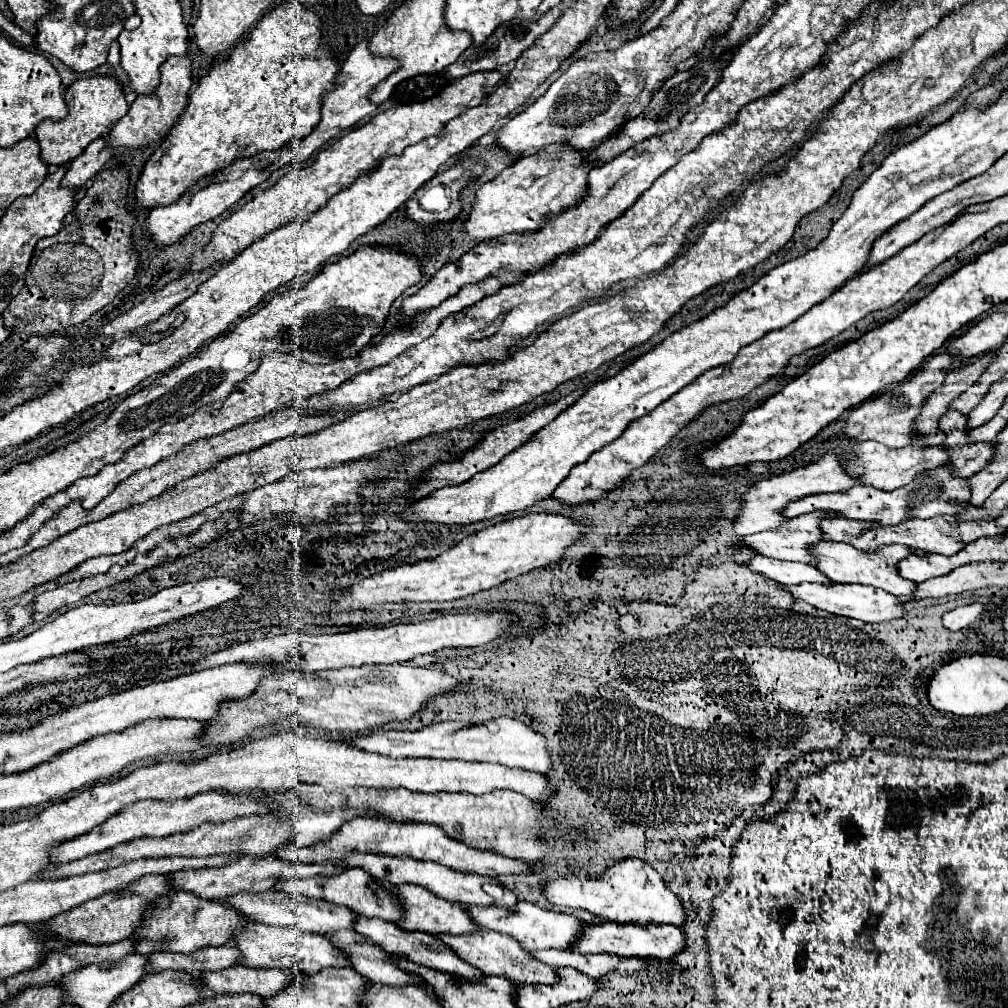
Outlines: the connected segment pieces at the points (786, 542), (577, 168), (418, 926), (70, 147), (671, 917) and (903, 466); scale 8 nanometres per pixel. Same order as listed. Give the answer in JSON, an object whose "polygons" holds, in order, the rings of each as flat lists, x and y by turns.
{"polygons":[[[803,514,777,530,749,534,743,538,743,544,769,558,813,564,813,554,809,554,809,550,821,542,821,518,831,518,831,514]],[[549,146,527,158,519,158,513,166,505,168,495,180,485,182,471,204,471,214,463,220,465,236,473,240,487,240,505,234,529,234,541,226,547,214,561,214,573,206,587,190,589,166,581,166,585,152,571,146]],[[401,884,401,886,391,886,391,890,401,898,405,908,405,918,397,922,397,926,403,930,411,930,411,932,423,930,431,934,469,934,469,930,481,930,479,926,473,926,473,918,465,914,465,906,457,902,445,902,445,898,433,896,433,892,425,890,423,886]],[[93,76,73,82,65,90,65,102,69,114,63,120,45,120,35,128,35,136,41,146,41,160,53,166,63,166,75,160,93,140,107,134,129,112,123,90,113,76]],[[627,858,607,870,601,878,587,878,583,874,549,880,545,884,545,896,551,904,583,908,597,914,603,920,613,922,637,922,639,926,647,924,675,924,683,926,687,920,685,906,677,894,673,894,657,870,653,870,647,862,637,858]],[[861,442,855,446,855,458,845,458,845,468,849,474,859,476,863,484,881,488,881,490,895,490,899,486,905,486,913,480,917,472,923,472,925,468,941,466,949,460,949,454,941,450,941,444,937,446,923,446,921,442,909,444,905,448,887,448,879,442]]]}

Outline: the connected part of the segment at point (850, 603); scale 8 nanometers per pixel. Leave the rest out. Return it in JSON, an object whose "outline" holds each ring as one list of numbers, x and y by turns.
{"outline":[[799,584,799,586,785,586,795,598,831,612,831,614,841,614,847,618,857,618,863,622,891,622,897,620,905,614,907,606,901,606,899,598,893,594,887,594,885,590,877,590,873,586,863,586,863,584,833,584,833,586,823,586,823,584]]}

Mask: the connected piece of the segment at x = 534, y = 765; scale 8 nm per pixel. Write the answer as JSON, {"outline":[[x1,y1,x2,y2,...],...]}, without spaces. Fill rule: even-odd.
{"outline":[[497,718,485,724,441,722,425,726,417,732,373,730,363,736,345,738,345,742,351,742,353,746,363,748,367,752,377,752,393,758,445,758,445,760,469,760,469,762,495,762,509,768,523,768,541,774,549,774,553,768,545,736,515,718]]}

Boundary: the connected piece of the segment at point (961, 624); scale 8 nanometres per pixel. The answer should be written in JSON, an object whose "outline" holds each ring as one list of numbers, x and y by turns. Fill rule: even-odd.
{"outline":[[975,602,975,604,965,604,965,606,959,606,955,610,949,610,943,614,943,624,949,628,949,630,961,630,961,628,967,628,971,626,981,614,983,614,983,604]]}

